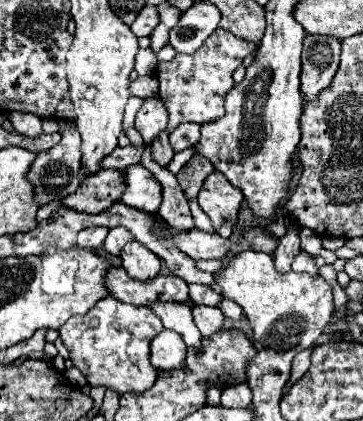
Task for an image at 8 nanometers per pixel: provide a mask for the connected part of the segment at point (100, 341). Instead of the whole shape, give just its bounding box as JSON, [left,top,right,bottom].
[59,297,163,393]

